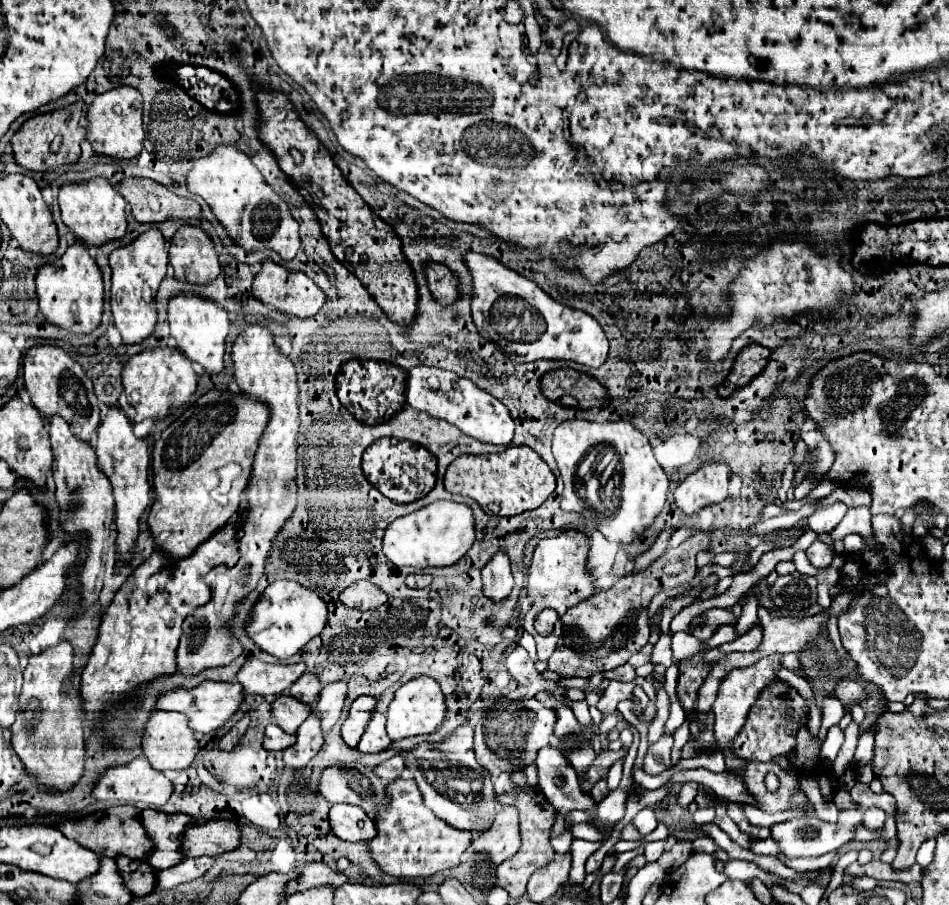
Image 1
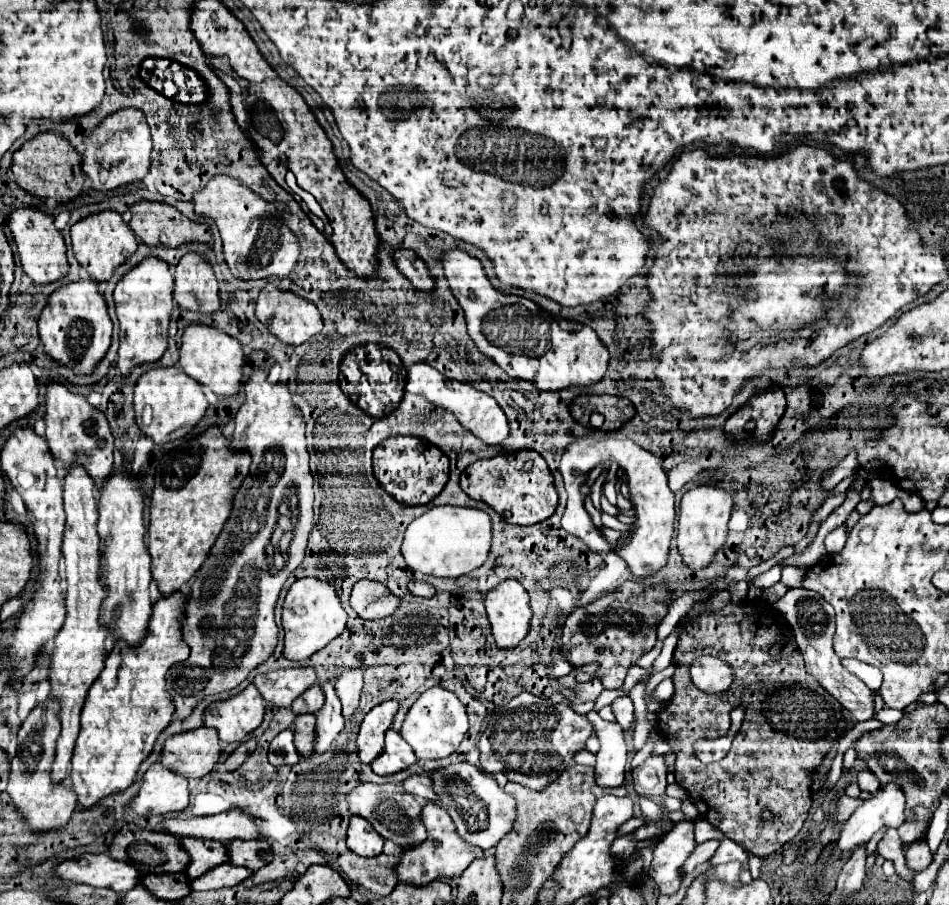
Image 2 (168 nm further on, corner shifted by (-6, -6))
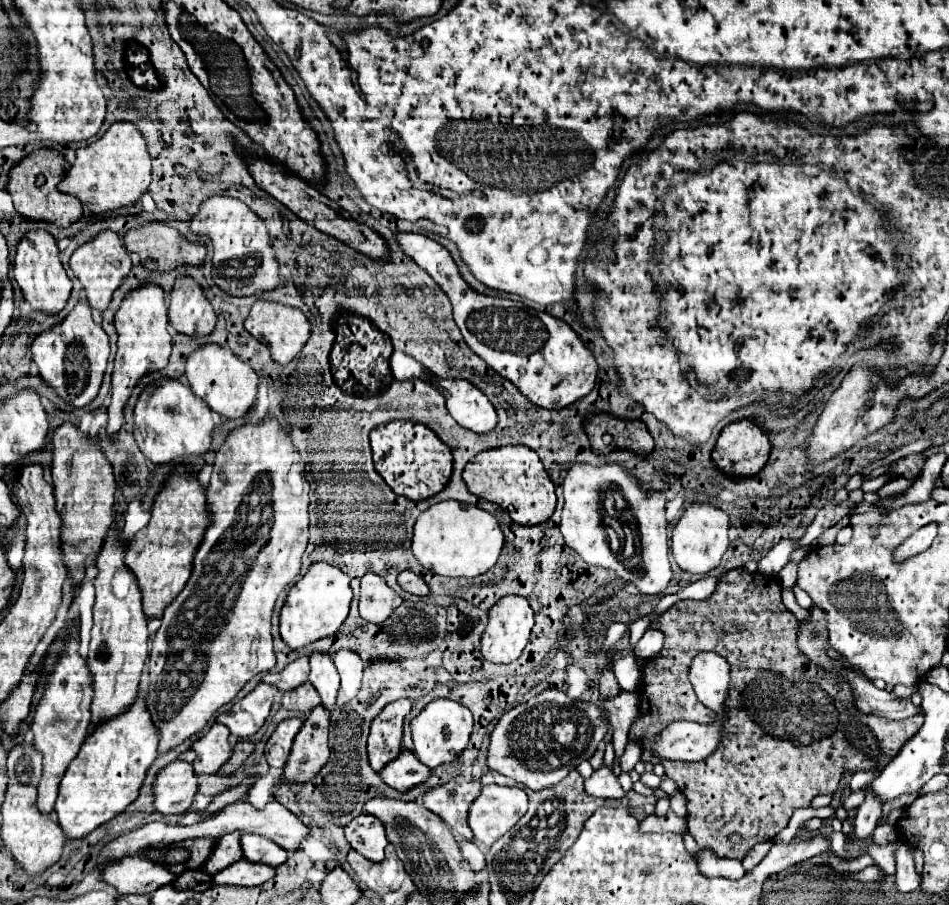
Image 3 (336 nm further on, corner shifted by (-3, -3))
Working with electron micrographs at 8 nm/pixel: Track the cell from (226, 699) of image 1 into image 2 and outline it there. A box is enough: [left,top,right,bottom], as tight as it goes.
[206,685,266,743]

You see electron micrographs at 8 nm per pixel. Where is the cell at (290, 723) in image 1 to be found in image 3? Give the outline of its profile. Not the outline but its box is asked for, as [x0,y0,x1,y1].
[283,706,329,782]

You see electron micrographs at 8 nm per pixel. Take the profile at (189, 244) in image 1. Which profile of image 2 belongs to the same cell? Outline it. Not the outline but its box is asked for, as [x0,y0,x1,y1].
[174,253,220,315]

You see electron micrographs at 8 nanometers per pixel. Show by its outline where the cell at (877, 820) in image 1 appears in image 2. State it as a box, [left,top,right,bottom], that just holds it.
[878,829,914,883]

